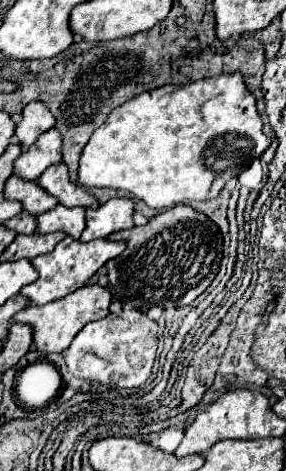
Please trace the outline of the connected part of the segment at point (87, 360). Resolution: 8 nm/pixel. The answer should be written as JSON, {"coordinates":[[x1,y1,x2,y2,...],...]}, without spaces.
{"coordinates":[[124,309,122,313,108,313,104,319,86,323,70,347,64,351,64,361,74,377,96,381,118,389,142,387,156,359,158,325,140,311]]}

